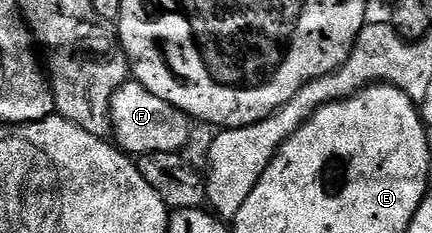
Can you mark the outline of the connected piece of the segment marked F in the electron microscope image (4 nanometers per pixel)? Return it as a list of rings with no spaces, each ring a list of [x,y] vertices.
[[[136,81],[122,83],[110,102],[110,126],[117,146],[123,152],[137,157],[157,151],[181,152],[190,139],[191,120],[168,101],[156,97]]]

